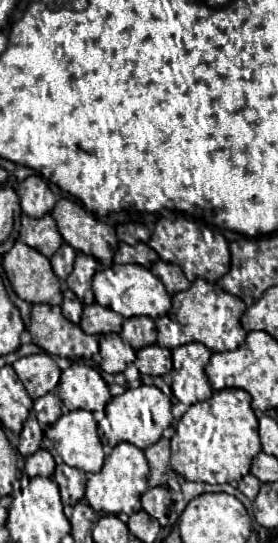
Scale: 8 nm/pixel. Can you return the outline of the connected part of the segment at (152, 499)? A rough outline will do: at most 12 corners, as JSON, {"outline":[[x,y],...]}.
{"outline":[[167,487],[147,489],[143,509],[163,527],[173,505]]}

